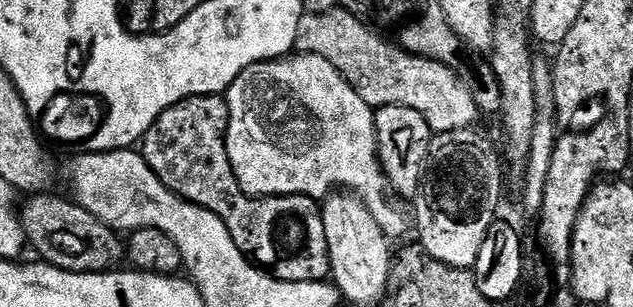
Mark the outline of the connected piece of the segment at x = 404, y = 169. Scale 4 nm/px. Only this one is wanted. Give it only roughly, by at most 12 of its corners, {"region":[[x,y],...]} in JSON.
{"region":[[416,110],[375,111],[378,160],[389,187],[417,196],[432,135]]}

